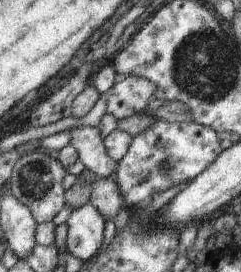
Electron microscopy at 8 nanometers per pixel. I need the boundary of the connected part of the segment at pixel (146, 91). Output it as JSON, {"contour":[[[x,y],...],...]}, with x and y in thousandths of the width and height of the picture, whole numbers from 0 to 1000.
{"contour":[[[531,279],[506,301],[473,309],[436,349],[444,349],[440,368],[440,412],[477,426],[485,445],[577,423],[585,404],[618,382],[618,371],[643,360],[647,324],[631,301],[618,301],[606,287]]]}

